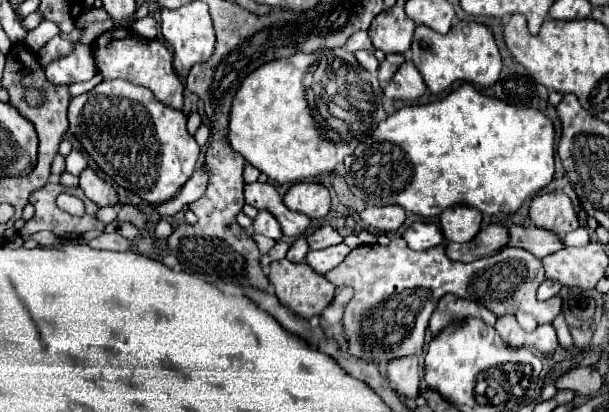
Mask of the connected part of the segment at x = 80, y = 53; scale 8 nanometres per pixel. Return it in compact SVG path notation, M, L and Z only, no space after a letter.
M77 45L69 57L61 57L49 65L49 81L53 85L71 85L89 81L95 75L91 47Z

